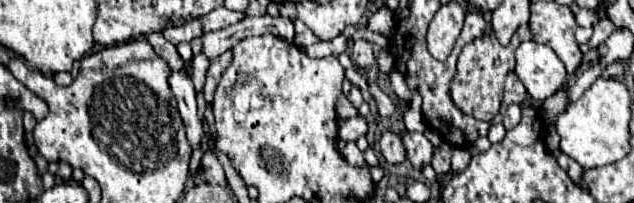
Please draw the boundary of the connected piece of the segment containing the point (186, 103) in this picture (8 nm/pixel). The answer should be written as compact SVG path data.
M184 70L172 72L170 88L178 100L178 110L180 110L180 116L184 120L184 126L186 126L188 142L194 150L198 150L204 132L202 132L202 122L200 122L198 110L196 110L196 90L194 90L190 74Z

